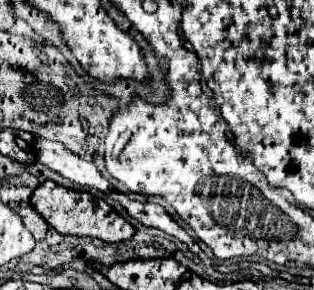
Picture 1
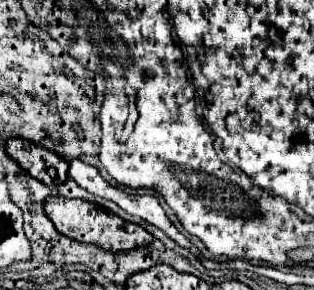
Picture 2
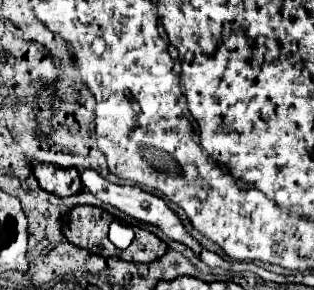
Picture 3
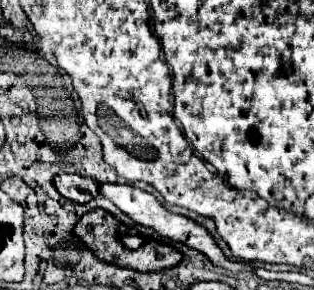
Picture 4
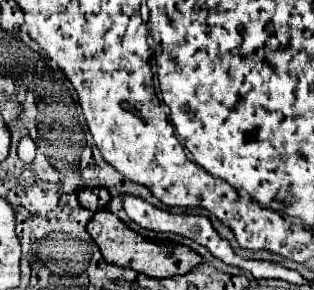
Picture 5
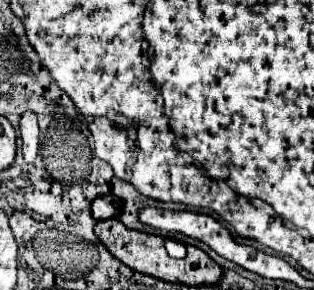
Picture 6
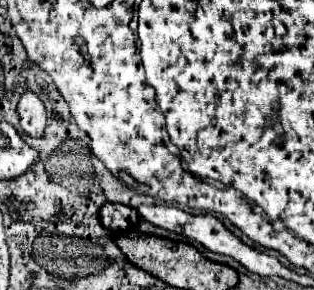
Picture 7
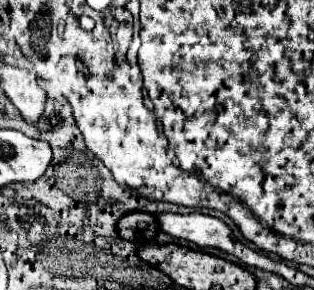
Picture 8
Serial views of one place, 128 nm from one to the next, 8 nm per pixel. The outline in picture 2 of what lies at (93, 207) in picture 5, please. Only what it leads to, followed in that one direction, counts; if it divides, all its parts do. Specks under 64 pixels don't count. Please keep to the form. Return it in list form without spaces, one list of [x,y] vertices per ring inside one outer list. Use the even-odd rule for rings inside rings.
[[[10,138],[6,140],[4,148],[12,160],[16,160],[26,172],[36,176],[36,180],[40,180],[42,184],[52,186],[66,182],[68,164],[60,154],[24,138]]]

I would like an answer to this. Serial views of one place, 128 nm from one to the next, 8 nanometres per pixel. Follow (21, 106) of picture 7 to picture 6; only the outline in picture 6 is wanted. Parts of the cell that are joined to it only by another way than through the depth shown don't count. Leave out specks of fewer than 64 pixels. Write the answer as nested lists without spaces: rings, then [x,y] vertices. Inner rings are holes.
[[[24,112],[20,120],[20,134],[22,134],[22,154],[28,164],[34,162],[40,144],[40,130],[34,112]]]

